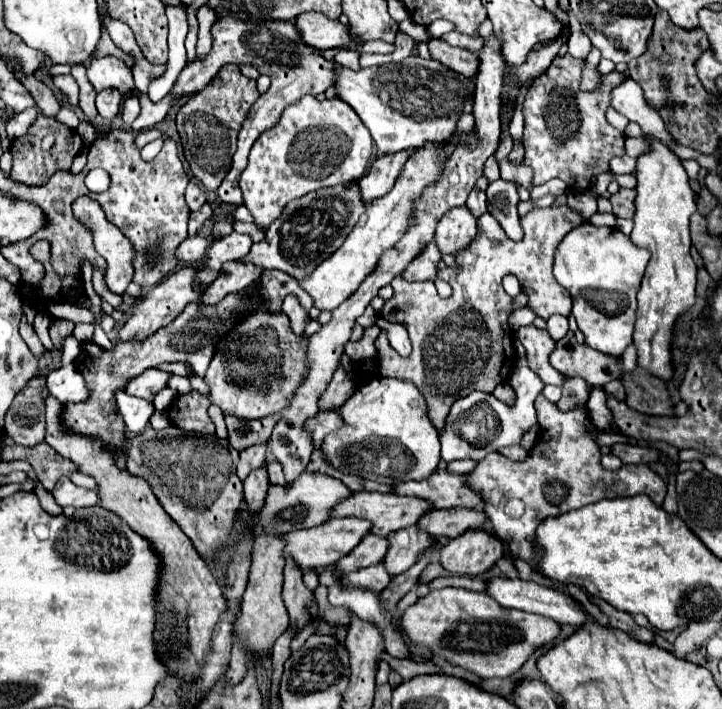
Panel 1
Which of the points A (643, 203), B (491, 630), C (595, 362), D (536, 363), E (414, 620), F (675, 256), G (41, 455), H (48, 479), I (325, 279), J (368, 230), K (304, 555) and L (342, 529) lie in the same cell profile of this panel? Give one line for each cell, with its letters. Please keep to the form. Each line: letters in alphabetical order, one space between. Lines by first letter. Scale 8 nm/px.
A F
B E
C
D
G H
I J
K L

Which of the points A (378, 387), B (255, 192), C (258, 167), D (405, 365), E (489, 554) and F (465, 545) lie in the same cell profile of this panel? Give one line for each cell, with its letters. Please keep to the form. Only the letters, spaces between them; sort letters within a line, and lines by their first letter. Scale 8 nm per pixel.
A
B C
D
E F

